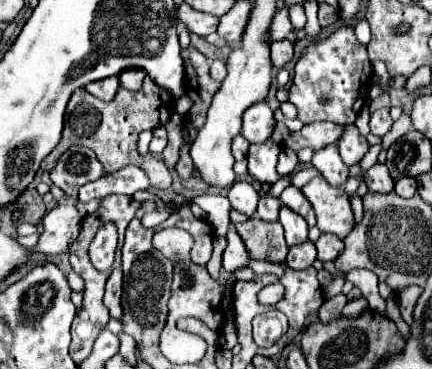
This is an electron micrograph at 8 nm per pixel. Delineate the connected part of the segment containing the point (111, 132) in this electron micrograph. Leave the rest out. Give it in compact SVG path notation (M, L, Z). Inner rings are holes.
M148 75L139 92L129 92L125 88L119 88L111 102L99 102L95 96L91 96L89 92L79 88L69 98L61 142L71 142L71 144L91 148L97 154L97 158L101 158L105 172L121 170L129 164L135 164L141 170L145 170L153 188L165 190L171 186L169 168L155 156L151 156L151 154L139 156L135 150L139 132L155 130L155 128L163 126L169 120L169 116L173 114L173 96L165 90L165 102L163 102L161 94L163 94L163 88L159 84L155 84Z

